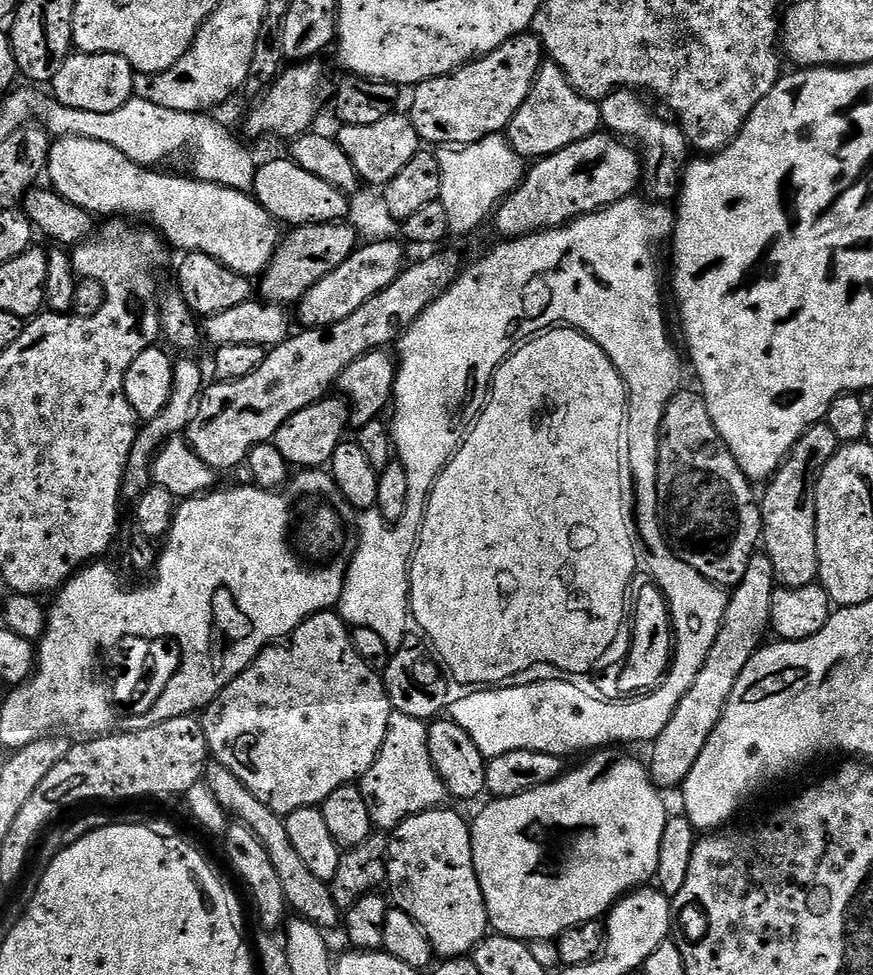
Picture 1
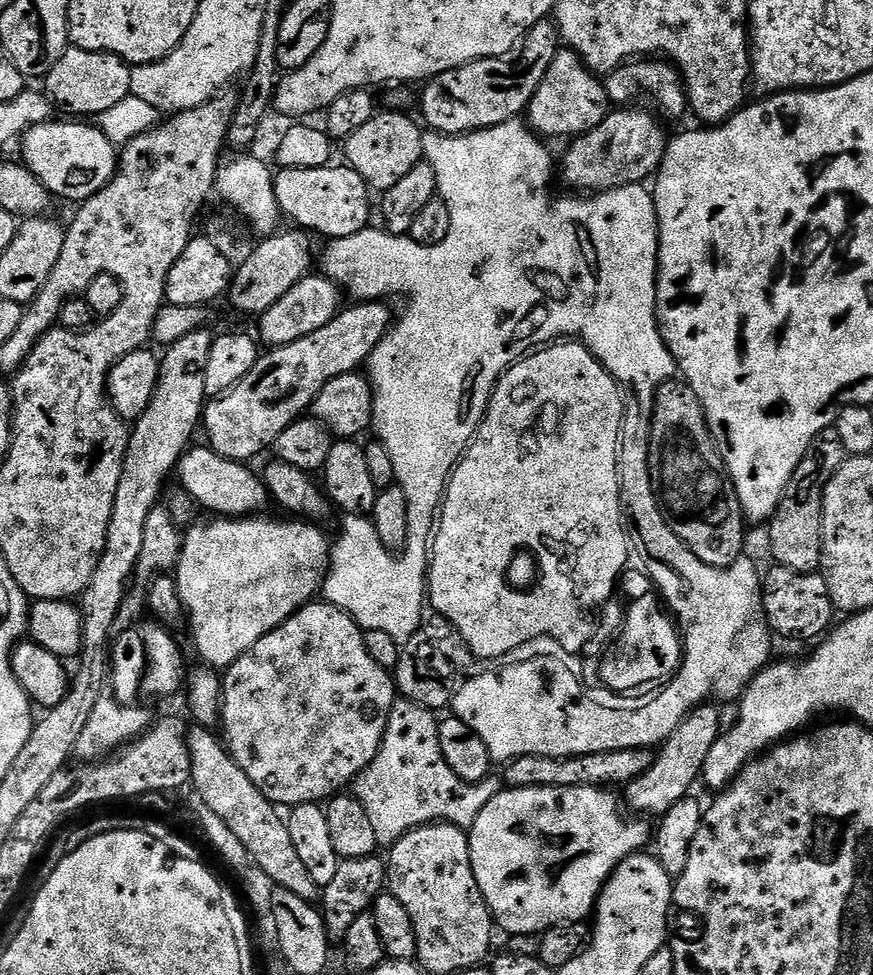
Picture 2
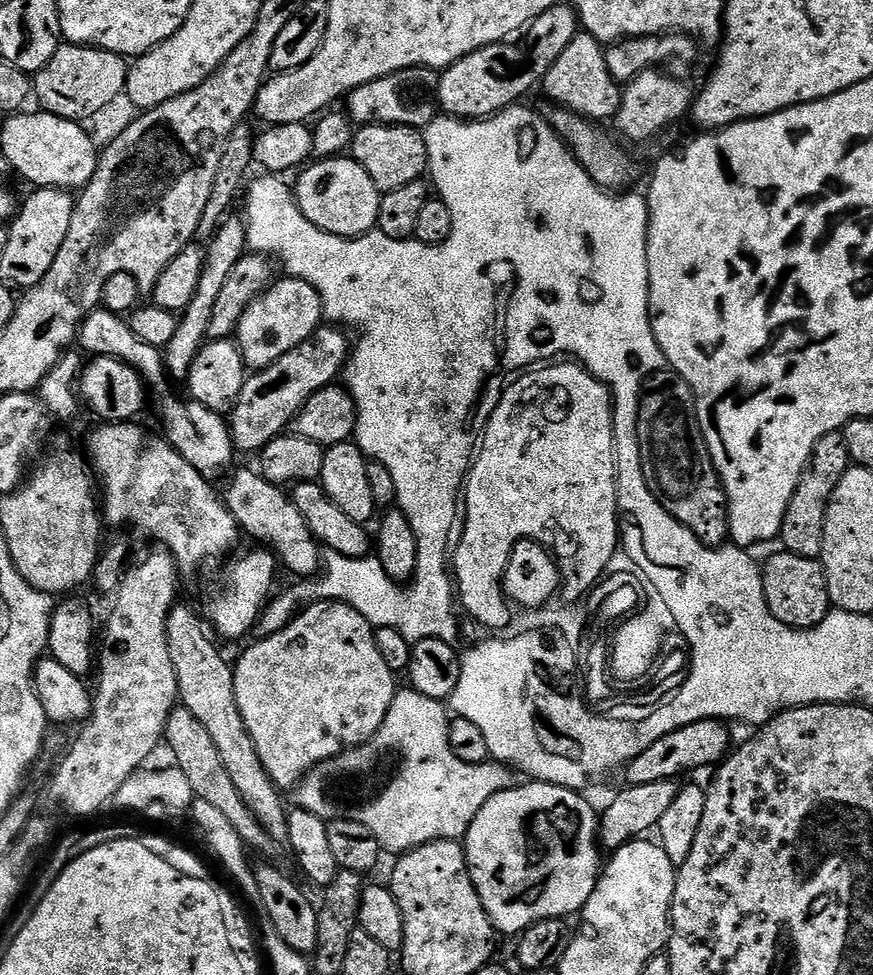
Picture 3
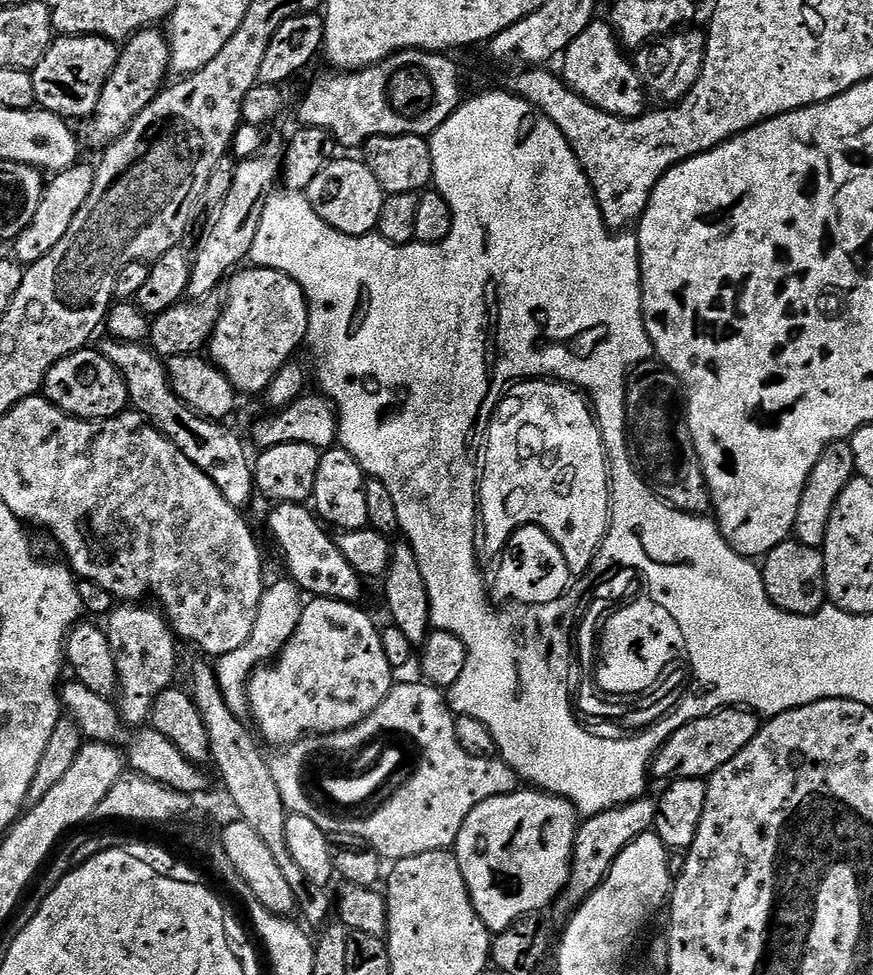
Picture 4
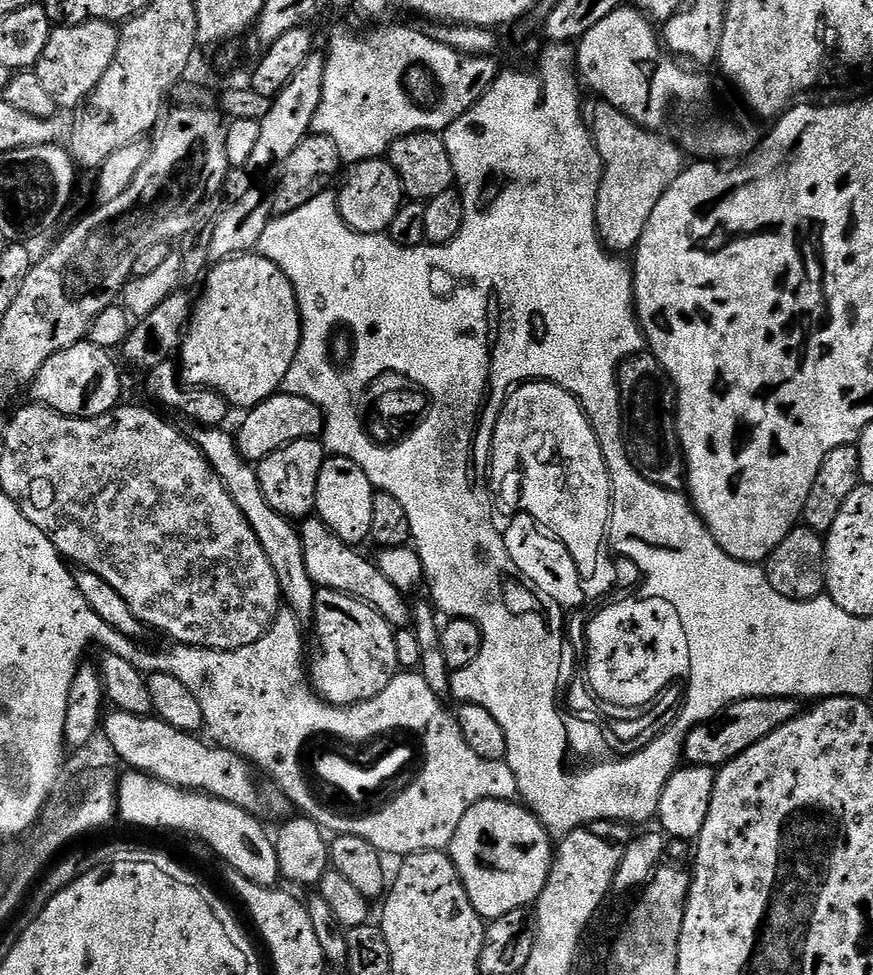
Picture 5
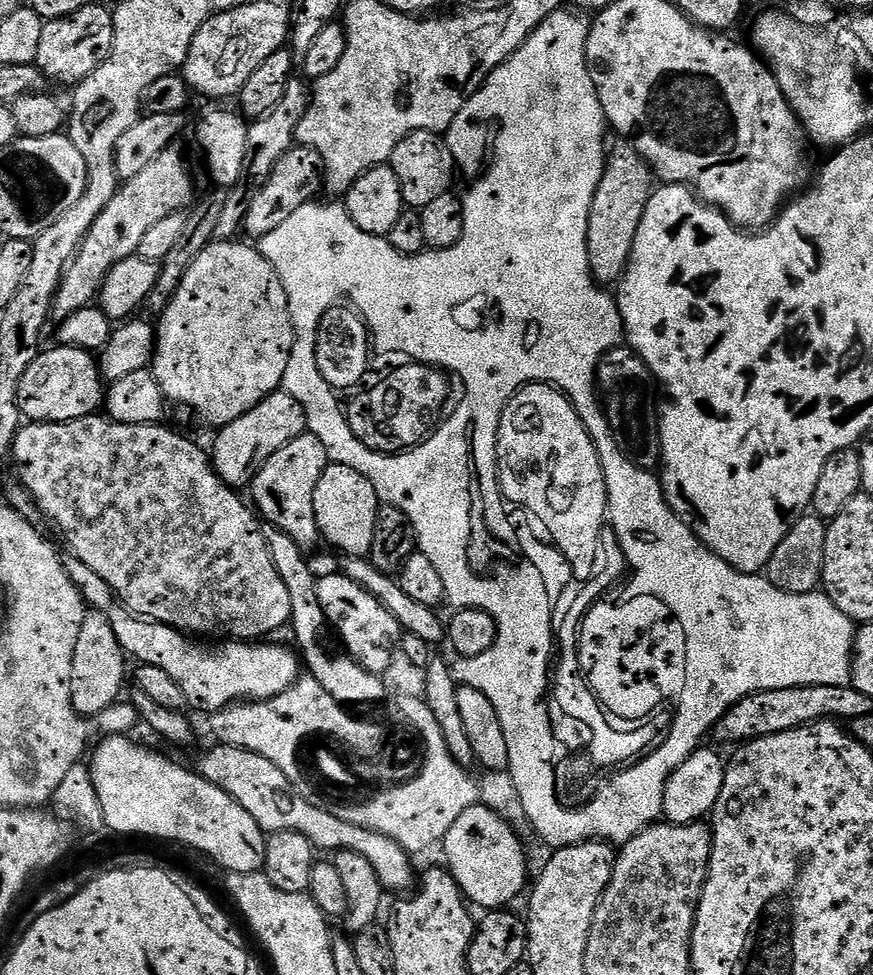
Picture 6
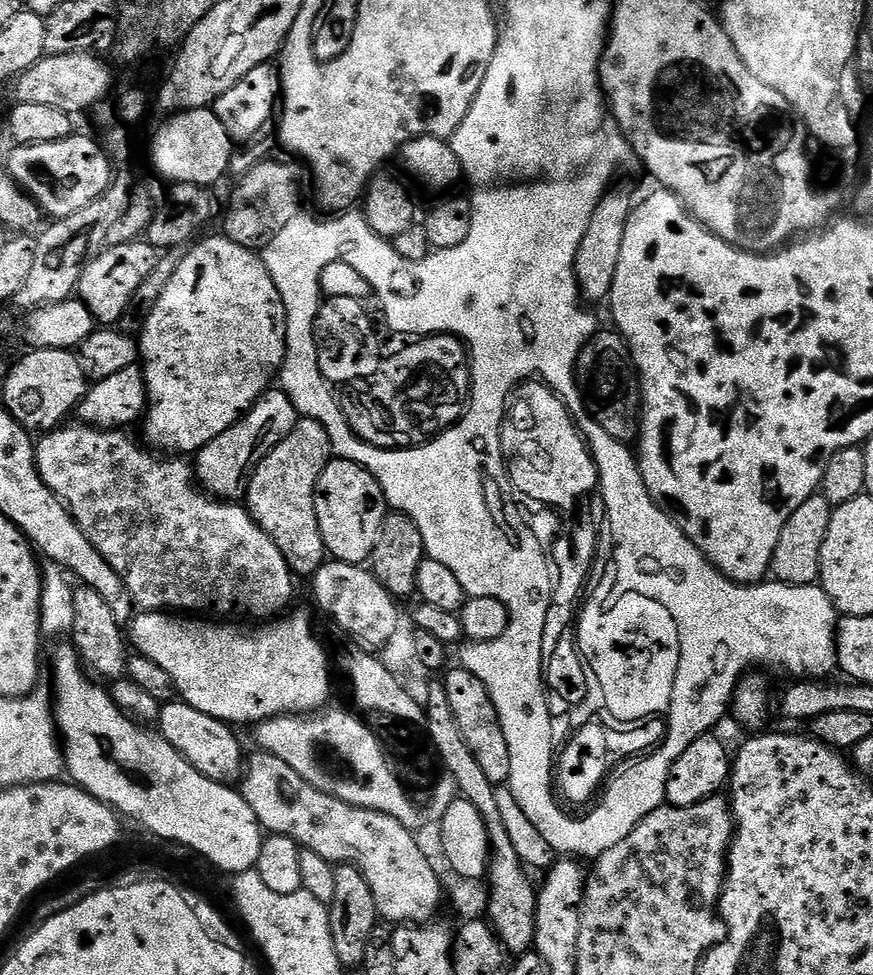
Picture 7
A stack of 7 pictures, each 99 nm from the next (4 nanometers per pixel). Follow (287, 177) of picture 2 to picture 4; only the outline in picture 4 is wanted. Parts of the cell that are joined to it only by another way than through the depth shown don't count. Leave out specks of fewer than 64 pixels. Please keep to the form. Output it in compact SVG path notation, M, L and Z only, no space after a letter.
M337 158L324 171L323 179L329 180L329 184L324 192L324 201L318 204L318 211L330 227L347 236L366 236L379 229L386 191L375 169L363 159Z

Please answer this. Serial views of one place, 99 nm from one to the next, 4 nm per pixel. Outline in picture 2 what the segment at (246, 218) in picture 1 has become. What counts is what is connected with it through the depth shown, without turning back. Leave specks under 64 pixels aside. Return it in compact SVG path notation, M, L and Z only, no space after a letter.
M56 118L47 124L29 128L22 137L22 143L24 143L22 163L40 179L42 186L46 186L53 197L60 199L61 196L64 200L83 202L111 183L118 167L118 148L110 138L106 138L106 134L95 123L72 123L76 124L67 124L66 121Z

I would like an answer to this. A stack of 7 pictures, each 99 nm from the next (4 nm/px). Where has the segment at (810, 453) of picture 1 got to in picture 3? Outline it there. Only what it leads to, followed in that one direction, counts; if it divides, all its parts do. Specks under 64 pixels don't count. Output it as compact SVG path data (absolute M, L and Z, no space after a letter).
M843 431L831 432L826 434L826 438L818 438L818 442L808 459L808 464L804 468L802 478L794 490L794 498L790 498L790 506L786 506L786 514L782 518L782 530L778 540L779 543L784 543L781 544L783 551L793 552L802 558L810 558L811 560L819 557L821 550L824 549L824 527L826 526L828 503L838 486L838 482L842 482L846 470L850 467L853 467L853 462L850 458L850 450L846 450L846 438Z

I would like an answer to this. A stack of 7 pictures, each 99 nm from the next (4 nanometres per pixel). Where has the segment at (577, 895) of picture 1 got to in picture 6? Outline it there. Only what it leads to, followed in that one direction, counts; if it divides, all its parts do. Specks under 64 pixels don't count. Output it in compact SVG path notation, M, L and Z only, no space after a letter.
M476 803L462 811L445 834L442 849L448 859L447 871L452 873L465 901L472 903L473 900L480 910L500 910L511 905L508 903L520 891L525 891L529 883L528 860L524 857L524 844L520 840L515 829L485 803Z

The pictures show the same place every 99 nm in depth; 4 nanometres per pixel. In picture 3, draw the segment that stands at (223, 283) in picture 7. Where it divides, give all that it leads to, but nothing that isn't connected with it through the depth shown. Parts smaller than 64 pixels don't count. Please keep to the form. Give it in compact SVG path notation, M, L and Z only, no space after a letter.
M283 279L269 284L263 294L246 306L236 327L234 339L249 369L259 370L270 366L282 358L282 354L306 342L306 338L310 338L310 334L314 334L324 320L324 307L318 290L304 280Z

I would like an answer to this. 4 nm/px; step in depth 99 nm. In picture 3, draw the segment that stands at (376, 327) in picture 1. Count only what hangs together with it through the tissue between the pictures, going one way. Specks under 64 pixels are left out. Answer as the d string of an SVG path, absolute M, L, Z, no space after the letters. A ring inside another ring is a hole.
M321 326L306 342L294 346L282 358L270 366L253 371L245 379L242 394L238 394L236 403L230 409L230 427L232 443L237 453L259 453L275 436L281 435L284 428L295 421L302 406L318 390L337 379L336 375L345 371L350 355L350 340L343 336L336 326ZM328 327L328 328L327 328ZM232 416L232 420L231 420Z

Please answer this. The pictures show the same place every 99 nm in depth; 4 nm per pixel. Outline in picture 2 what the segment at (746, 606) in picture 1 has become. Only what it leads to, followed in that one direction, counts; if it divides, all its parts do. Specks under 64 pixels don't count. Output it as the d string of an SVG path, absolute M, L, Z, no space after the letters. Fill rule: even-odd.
M705 702L700 707L694 708L674 730L674 734L670 734L668 739L659 745L658 755L653 759L651 766L637 780L633 780L623 789L625 796L623 799L626 804L626 799L628 799L629 806L636 811L633 813L643 814L645 817L662 817L666 814L666 810L670 810L670 806L674 806L674 802L685 799L691 793L688 791L695 786L696 780L698 784L706 757L710 754L714 742L718 742L722 734L720 712L715 706L717 707L715 703ZM640 812L645 812L645 814Z

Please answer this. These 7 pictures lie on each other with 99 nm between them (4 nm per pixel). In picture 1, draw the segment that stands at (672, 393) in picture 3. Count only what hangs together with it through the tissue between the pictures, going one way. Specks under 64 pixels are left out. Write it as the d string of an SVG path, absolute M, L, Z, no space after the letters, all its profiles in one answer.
M687 390L677 392L674 398L670 398L670 402L666 406L666 414L662 418L662 426L660 427L660 445L658 446L658 502L660 503L660 515L664 531L671 540L672 551L682 558L682 562L686 562L686 566L694 566L694 570L698 570L698 574L702 574L702 578L706 578L711 584L716 584L725 590L731 590L740 585L742 577L745 576L748 569L750 558L757 555L762 544L764 523L760 517L758 492L755 492L752 488L755 488L753 481L749 480L748 475L738 466L738 462L734 458L734 454L730 454L726 442L722 442L718 430L714 426L714 418L710 418L710 410L706 410L703 395L696 390L693 390L693 392L687 392Z

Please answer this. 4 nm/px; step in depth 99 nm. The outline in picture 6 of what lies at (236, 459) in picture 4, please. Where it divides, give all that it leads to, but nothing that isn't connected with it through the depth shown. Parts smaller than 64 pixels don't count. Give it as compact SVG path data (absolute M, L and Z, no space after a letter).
M271 526L264 528L264 537L270 550L270 558L274 558L274 567L278 569L278 575L282 577L286 590L290 590L290 630L294 632L299 646L297 649L307 673L318 680L330 697L343 706L368 704L371 700L382 699L384 692L386 693L386 685L377 673L367 672L357 660L334 658L322 644L322 634L328 624L316 593L318 576L317 573L312 573L312 568L304 557L307 556L305 549L300 548L288 534L282 534L282 530Z

